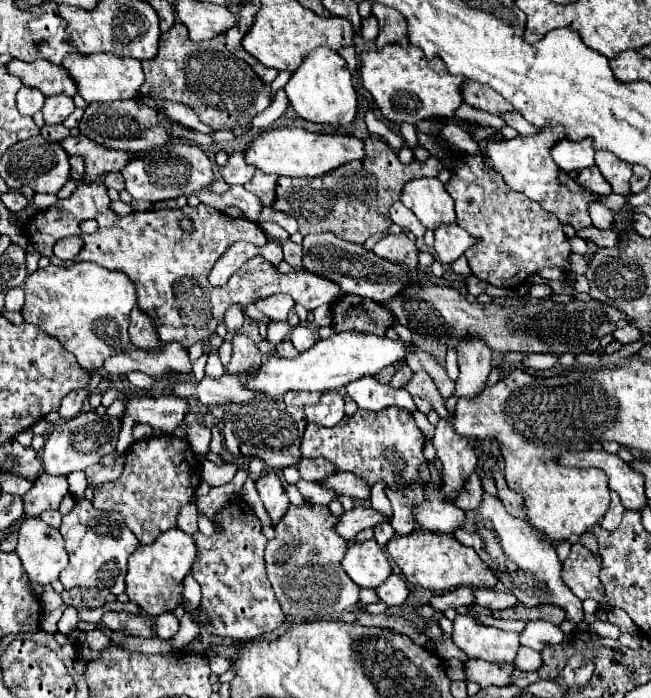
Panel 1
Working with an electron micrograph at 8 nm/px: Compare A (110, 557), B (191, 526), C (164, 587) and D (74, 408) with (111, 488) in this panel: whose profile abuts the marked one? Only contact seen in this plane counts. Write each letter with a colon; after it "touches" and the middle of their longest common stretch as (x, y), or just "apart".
A: touches (121, 518)
B: touches (180, 510)
C: touches (158, 536)
D: apart

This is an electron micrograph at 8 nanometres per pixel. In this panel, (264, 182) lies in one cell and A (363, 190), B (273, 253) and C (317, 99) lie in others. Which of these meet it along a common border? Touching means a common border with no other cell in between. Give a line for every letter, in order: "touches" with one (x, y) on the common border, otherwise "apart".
A: touches (274, 190)
B: apart
C: apart

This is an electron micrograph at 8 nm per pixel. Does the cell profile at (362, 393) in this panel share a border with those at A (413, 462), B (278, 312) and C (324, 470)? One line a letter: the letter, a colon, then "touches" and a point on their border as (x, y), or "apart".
A: touches (387, 407)
B: apart
C: apart

